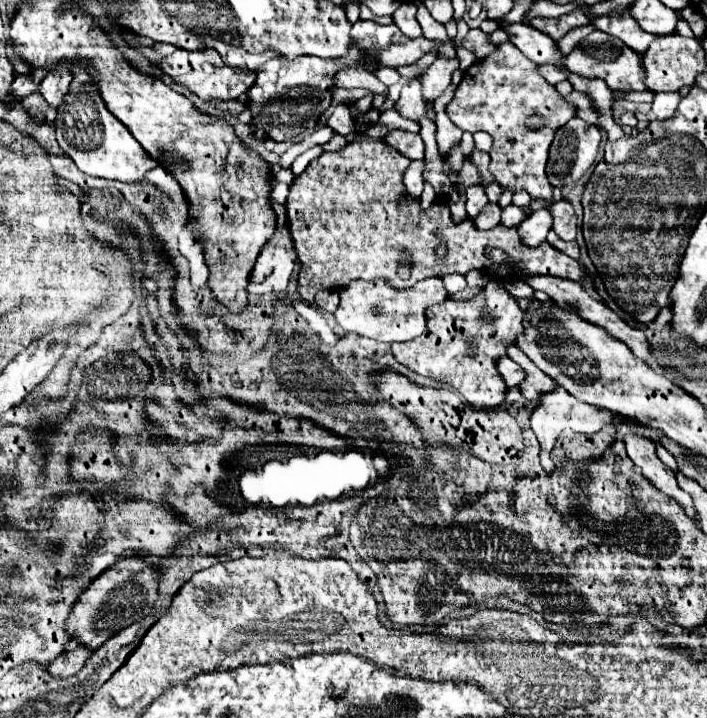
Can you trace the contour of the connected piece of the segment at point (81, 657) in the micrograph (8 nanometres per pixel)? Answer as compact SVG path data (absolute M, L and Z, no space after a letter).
M79 645L71 651L63 651L53 663L47 665L47 669L57 677L69 677L69 675L75 675L83 667L85 659L89 659L91 655L93 655L93 649L89 649L87 645Z

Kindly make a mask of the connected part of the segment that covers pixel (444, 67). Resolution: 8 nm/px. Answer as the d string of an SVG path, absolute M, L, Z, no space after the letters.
M437 57L435 63L421 75L421 85L423 85L423 93L427 101L435 101L437 97L441 97L445 93L445 89L449 87L451 81L451 73L459 67L459 59L445 59L445 57Z

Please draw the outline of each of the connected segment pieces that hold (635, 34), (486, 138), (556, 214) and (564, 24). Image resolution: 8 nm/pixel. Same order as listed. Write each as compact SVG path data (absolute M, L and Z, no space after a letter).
M625 9L625 13L615 13L613 17L597 17L597 21L593 21L597 29L611 33L613 37L625 41L631 49L639 49L639 51L647 51L649 43L655 39L655 35L645 33L637 21L633 21L629 9Z
M481 131L474 133L473 139L476 149L483 152L489 152L491 150L493 139L488 133Z
M561 199L559 203L549 207L553 213L553 231L563 239L563 241L575 241L577 235L577 215L575 209L569 201Z
M571 11L571 13L561 15L561 17L557 17L557 19L541 19L541 17L539 17L539 19L531 19L529 25L535 27L535 29L539 29L541 33L553 37L555 41L559 41L559 39L563 39L571 29L581 27L581 25L589 25L589 21L587 21L587 17L585 17L581 11Z

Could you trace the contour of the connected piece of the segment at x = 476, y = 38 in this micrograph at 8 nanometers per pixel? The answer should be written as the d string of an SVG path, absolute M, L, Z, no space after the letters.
M471 29L463 41L463 47L473 52L478 60L481 60L491 53L497 51L497 45L491 43L489 35L481 29Z

